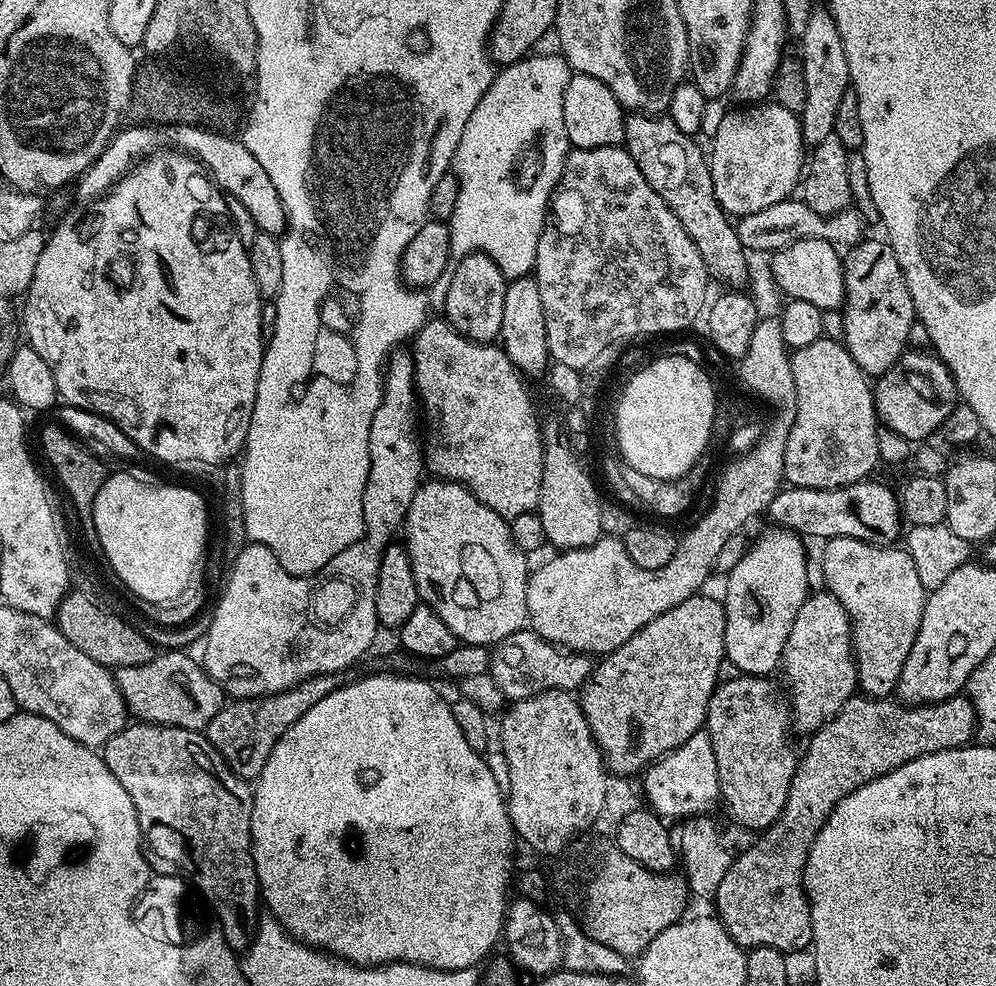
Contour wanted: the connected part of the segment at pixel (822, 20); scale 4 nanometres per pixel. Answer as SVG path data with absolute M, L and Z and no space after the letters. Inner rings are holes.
M813 7L805 32L798 38L798 44L798 59L806 74L806 106L802 106L798 113L800 129L805 145L813 146L834 133L834 117L842 103L842 94L846 94L850 87L850 66L842 38L838 34L838 26L827 7Z

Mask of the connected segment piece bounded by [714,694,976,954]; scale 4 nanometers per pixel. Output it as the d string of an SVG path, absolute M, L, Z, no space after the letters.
M863 694L853 695L838 710L833 720L827 720L818 731L811 733L808 749L802 752L796 765L796 773L786 794L782 814L769 828L763 829L756 848L748 848L733 859L714 897L715 915L724 924L730 938L742 949L770 946L785 954L800 952L812 943L812 906L804 890L804 867L810 854L810 846L822 830L826 818L846 794L874 782L874 778L898 770L914 758L934 754L942 750L954 750L973 743L976 736L976 711L967 695L951 696L937 704L906 704L896 698L877 698Z

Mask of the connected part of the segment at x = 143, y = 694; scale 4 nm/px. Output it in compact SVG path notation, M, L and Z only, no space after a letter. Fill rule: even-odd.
M164 650L153 655L152 660L142 666L115 669L116 684L120 687L129 713L137 721L145 724L165 724L186 730L204 730L210 720L224 707L226 704L224 689L218 682L214 682L214 678L210 678L210 674L199 659L191 660L188 655L189 653L184 650Z

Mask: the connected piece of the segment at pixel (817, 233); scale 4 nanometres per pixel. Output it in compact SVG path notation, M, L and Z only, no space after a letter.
M800 198L783 200L774 206L766 206L766 210L754 210L754 214L739 217L735 221L735 226L742 246L752 254L755 252L765 252L765 254L781 252L786 246L790 246L802 238L822 238L841 249L848 250L853 245L859 244L866 236L864 233L866 225L859 212L849 210L833 216L823 216L810 210L810 206L806 206L803 199Z

